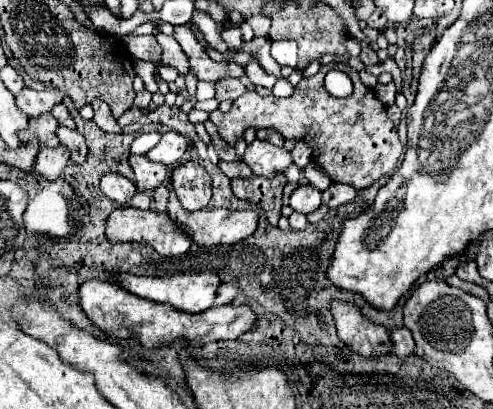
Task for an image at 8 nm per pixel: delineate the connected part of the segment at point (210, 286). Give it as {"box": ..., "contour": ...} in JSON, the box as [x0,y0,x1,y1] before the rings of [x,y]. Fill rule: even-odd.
{"box":[113,273,219,313],"contour":[[[181,273],[173,277],[139,277],[139,275],[113,275],[113,283],[127,289],[129,293],[155,301],[155,303],[169,303],[177,311],[183,313],[201,313],[213,305],[215,291],[219,287],[219,277],[213,273]]]}

